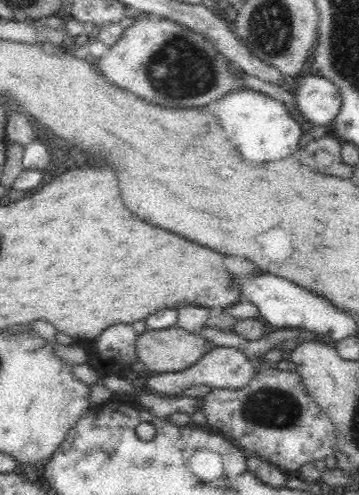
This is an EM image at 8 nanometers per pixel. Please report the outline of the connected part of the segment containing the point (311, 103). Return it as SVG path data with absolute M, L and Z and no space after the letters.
M308 71L298 78L298 88L293 95L307 122L327 129L338 116L343 101L340 89L332 81Z

